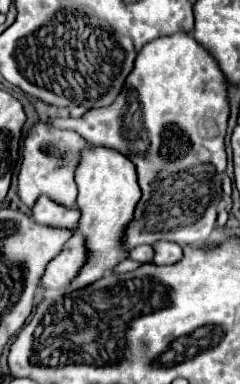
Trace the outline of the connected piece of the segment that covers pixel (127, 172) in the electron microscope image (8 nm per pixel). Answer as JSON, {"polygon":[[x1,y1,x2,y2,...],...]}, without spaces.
{"polygon":[[89,145,87,149,79,151,79,163,75,169,75,183,79,187,79,229,85,235,89,259,87,265,79,271,77,279,73,281,73,289,91,285,93,281,101,279,109,269,113,269,119,261,127,259,127,249,123,245,123,231,133,217,135,205,141,197,141,189,137,185,135,165,123,157,123,153,107,147]]}

